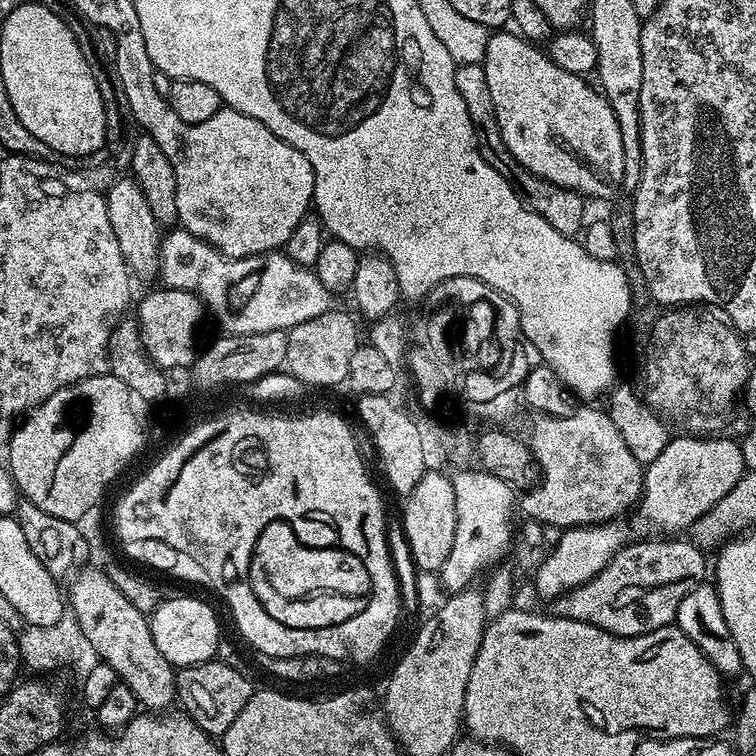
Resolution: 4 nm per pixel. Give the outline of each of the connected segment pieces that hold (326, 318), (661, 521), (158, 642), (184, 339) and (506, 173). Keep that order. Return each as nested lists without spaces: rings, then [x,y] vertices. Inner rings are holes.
[[[329,310],[320,316],[310,318],[301,324],[287,329],[286,356],[284,363],[287,371],[304,386],[343,385],[348,378],[350,358],[362,343],[362,336],[356,324],[344,312]]]
[[[680,434],[669,439],[666,450],[644,468],[644,490],[635,505],[632,528],[623,519],[607,524],[581,524],[578,528],[563,529],[560,541],[534,568],[536,592],[548,602],[571,588],[590,582],[610,558],[625,548],[633,537],[660,538],[665,534],[680,534],[691,529],[692,523],[706,514],[740,481],[746,469],[739,443],[720,438],[701,438],[699,435]]]
[[[172,596],[161,599],[160,604],[150,614],[148,621],[154,646],[162,650],[162,658],[179,670],[205,663],[217,655],[220,648],[220,620],[216,612],[204,600],[196,596]]]
[[[163,286],[157,288],[157,292],[150,293],[140,304],[138,323],[144,348],[159,368],[187,369],[198,356],[196,323],[205,319],[206,309],[192,292]]]
[[[483,63],[459,65],[454,74],[454,86],[458,86],[458,94],[462,94],[462,102],[466,102],[466,110],[472,123],[476,125],[476,141],[482,158],[486,158],[486,162],[490,162],[490,166],[494,166],[494,170],[498,170],[498,174],[502,174],[502,178],[510,182],[514,194],[518,194],[518,198],[527,208],[546,218],[546,222],[550,222],[550,226],[554,226],[558,234],[575,237],[586,224],[585,197],[579,192],[571,192],[562,186],[554,186],[554,182],[538,178],[530,170],[520,167],[510,154],[510,150],[506,150],[506,142],[502,142],[502,134],[496,125],[496,111],[494,102],[490,99],[490,86],[486,82]]]

